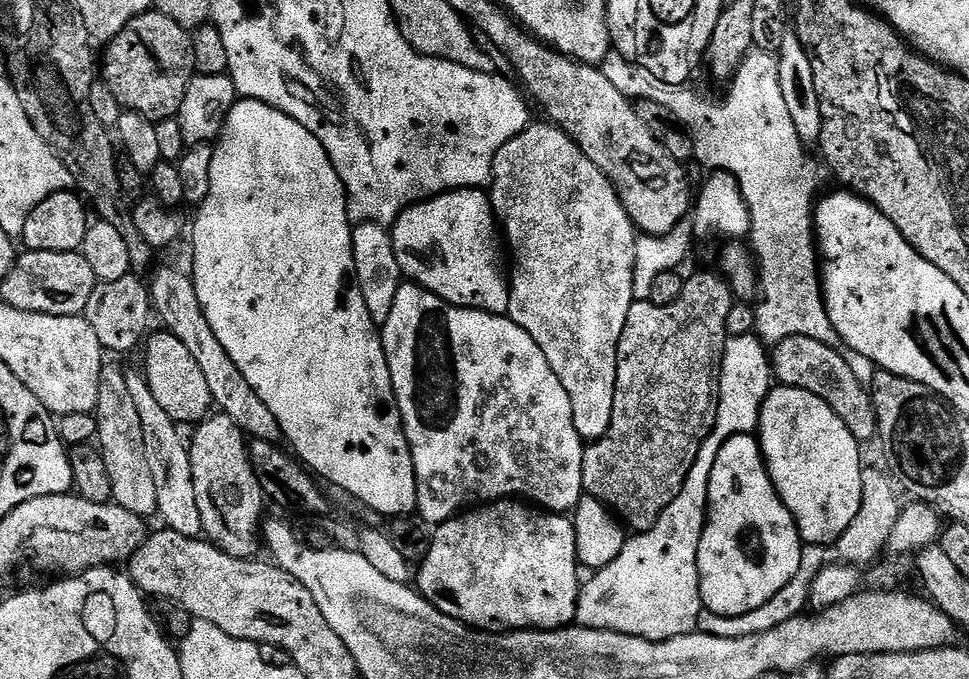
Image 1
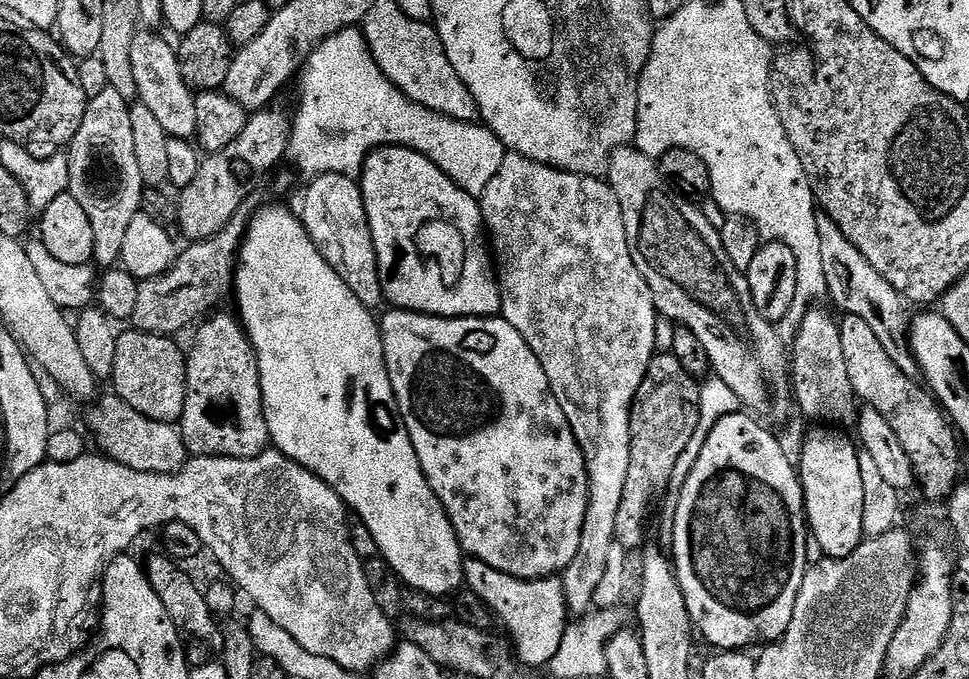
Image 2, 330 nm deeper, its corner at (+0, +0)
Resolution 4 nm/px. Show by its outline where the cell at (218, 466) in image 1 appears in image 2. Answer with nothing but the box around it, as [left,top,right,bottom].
[178,312,270,460]

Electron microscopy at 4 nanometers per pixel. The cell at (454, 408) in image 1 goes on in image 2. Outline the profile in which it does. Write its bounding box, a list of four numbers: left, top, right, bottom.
[382,310,590,580]

